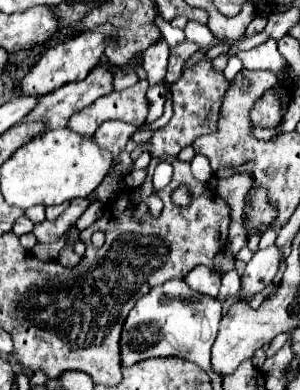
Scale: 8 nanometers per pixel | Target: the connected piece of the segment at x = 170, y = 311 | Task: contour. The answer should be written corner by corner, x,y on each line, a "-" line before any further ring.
169,280
151,288
137,300
121,336
121,362
133,366
139,360
177,356
195,362
205,372
209,370
209,346
217,334
217,324
223,316
221,302
213,296
193,290
185,280

